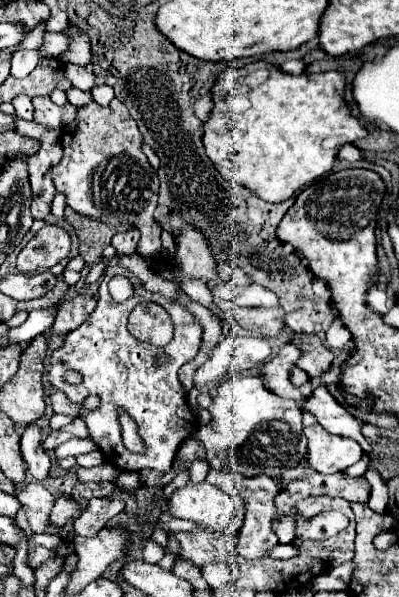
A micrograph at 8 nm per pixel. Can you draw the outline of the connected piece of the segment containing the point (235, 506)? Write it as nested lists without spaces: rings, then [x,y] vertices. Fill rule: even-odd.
[[[187,482],[187,486],[179,488],[173,492],[173,498],[169,500],[169,514],[173,514],[175,518],[185,518],[185,520],[195,520],[197,524],[201,524],[203,528],[211,530],[211,532],[223,532],[229,536],[235,536],[241,530],[243,518],[245,518],[245,498],[241,492],[223,492],[221,488],[209,484],[209,482],[201,482],[201,484],[193,484]]]

